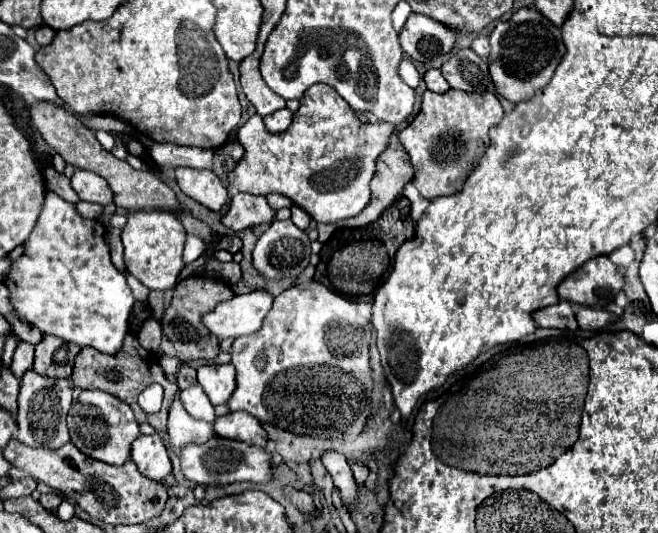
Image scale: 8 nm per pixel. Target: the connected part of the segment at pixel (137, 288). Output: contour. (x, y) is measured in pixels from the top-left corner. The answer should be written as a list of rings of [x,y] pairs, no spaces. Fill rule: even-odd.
[[[126,274],[126,280],[128,280],[128,284],[130,284],[132,292],[134,292],[134,298],[136,298],[138,302],[148,302],[148,294],[150,294],[150,290],[148,290],[146,286],[142,286],[136,278],[130,278],[130,274]]]

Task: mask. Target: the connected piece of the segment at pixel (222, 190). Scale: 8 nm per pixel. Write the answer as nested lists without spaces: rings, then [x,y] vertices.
[[[180,168],[176,170],[176,182],[180,190],[200,202],[202,206],[220,212],[228,202],[228,188],[220,182],[220,178],[212,170],[194,170]]]

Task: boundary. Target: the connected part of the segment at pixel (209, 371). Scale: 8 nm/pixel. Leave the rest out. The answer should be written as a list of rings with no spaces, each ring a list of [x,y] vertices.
[[[204,364],[198,368],[198,384],[204,388],[208,394],[210,402],[216,404],[226,404],[228,398],[234,392],[236,380],[234,380],[234,366],[232,364]]]

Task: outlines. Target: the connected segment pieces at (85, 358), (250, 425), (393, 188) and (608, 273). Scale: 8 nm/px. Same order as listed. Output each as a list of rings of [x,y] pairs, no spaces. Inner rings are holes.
[[[128,334],[124,338],[124,344],[120,348],[120,352],[116,354],[100,354],[98,350],[92,350],[92,348],[82,348],[76,356],[76,362],[74,362],[74,372],[72,372],[72,384],[82,388],[82,390],[102,390],[102,392],[108,392],[120,400],[124,400],[132,410],[134,410],[134,416],[138,420],[138,424],[146,422],[150,426],[154,426],[158,432],[160,430],[166,430],[166,422],[168,422],[168,414],[170,414],[170,406],[172,406],[172,400],[174,400],[174,394],[178,392],[178,386],[176,384],[170,384],[166,378],[164,378],[164,372],[158,364],[158,356],[154,352],[148,352],[144,350],[138,340]],[[150,384],[162,384],[164,386],[164,404],[162,404],[162,410],[156,412],[156,414],[148,414],[140,408],[138,404],[138,394],[148,388]]]
[[[230,412],[222,418],[216,418],[214,430],[218,436],[250,442],[254,446],[266,448],[268,444],[268,434],[262,428],[262,422],[250,416],[248,412]]]
[[[386,148],[376,160],[376,174],[370,182],[372,198],[368,206],[356,216],[336,224],[318,224],[320,242],[326,242],[336,228],[360,228],[380,218],[380,214],[402,194],[406,182],[414,176],[414,168],[410,164],[408,154],[402,148]]]
[[[596,256],[584,262],[578,270],[568,274],[560,282],[558,296],[560,300],[600,308],[610,304],[614,296],[622,290],[622,286],[624,286],[622,270],[616,264],[612,264],[608,256]]]

